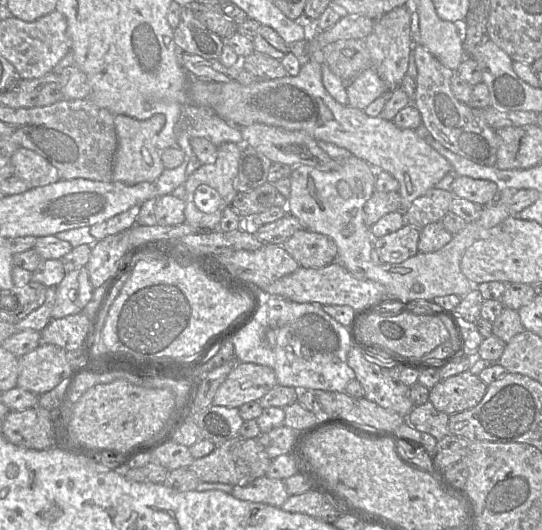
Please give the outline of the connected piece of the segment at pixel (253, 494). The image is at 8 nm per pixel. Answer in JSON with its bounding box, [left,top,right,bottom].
[231,475,289,507]

